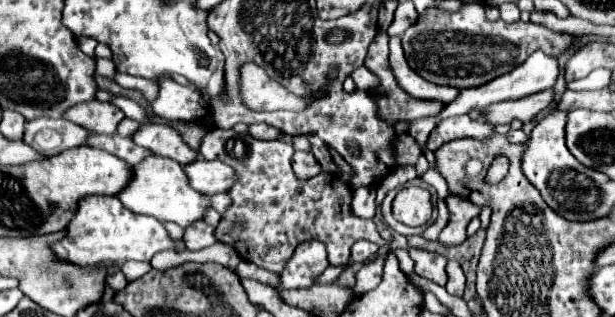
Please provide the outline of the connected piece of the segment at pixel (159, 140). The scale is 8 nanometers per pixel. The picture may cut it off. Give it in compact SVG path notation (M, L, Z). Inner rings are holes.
M153 123L139 125L139 129L131 135L131 139L135 145L145 147L155 155L171 157L183 165L191 163L197 157L197 153L183 143L181 135L167 125L153 125Z

